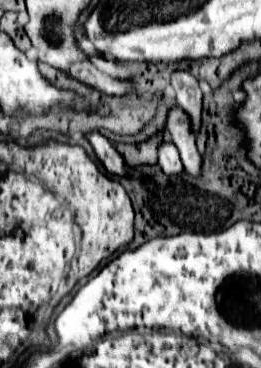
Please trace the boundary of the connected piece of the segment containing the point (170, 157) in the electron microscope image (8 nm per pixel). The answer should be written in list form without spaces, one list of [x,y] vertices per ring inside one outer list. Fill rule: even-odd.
[[[163,140],[159,144],[159,166],[163,168],[165,174],[181,174],[183,172],[183,164],[179,158],[179,150],[175,148],[175,144],[171,144],[171,140]]]

